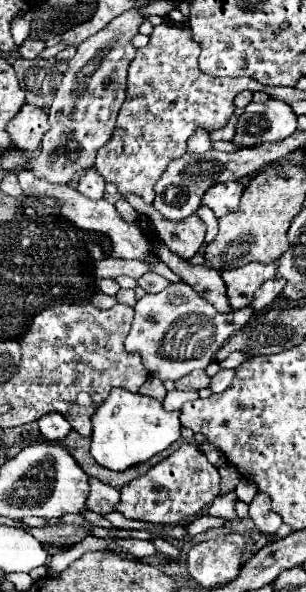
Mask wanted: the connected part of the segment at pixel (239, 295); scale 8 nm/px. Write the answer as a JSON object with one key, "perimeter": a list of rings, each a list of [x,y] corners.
{"perimeter":[[[252,262],[242,268],[224,270],[224,272],[220,272],[220,276],[226,282],[230,306],[234,310],[238,310],[238,308],[248,306],[248,302],[252,302],[254,292],[262,286],[262,282],[276,276],[276,262],[272,262],[272,264]]]}

